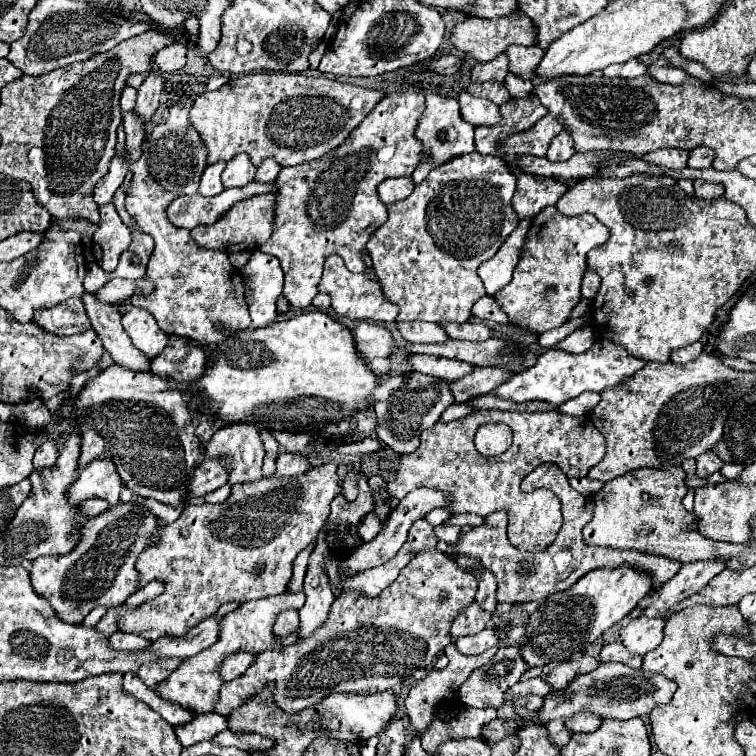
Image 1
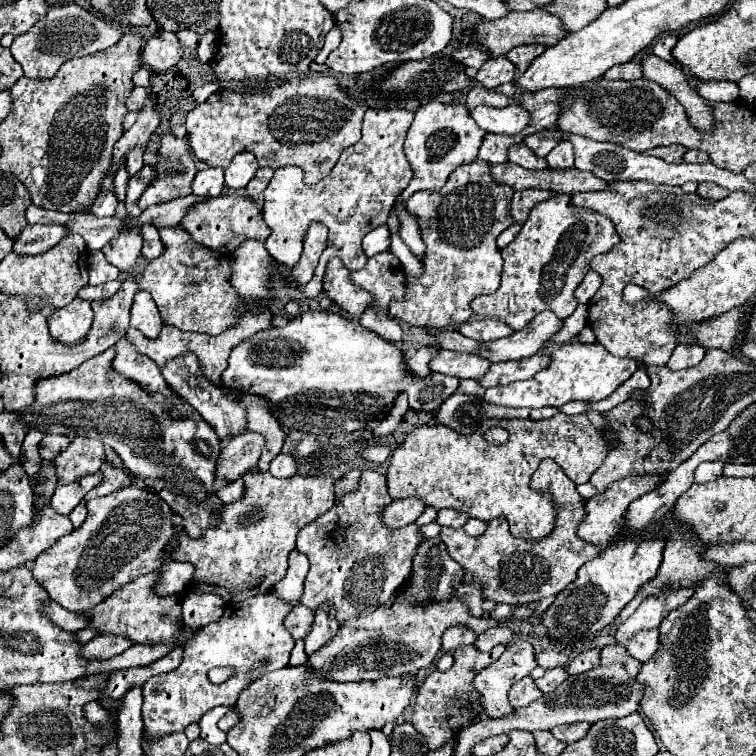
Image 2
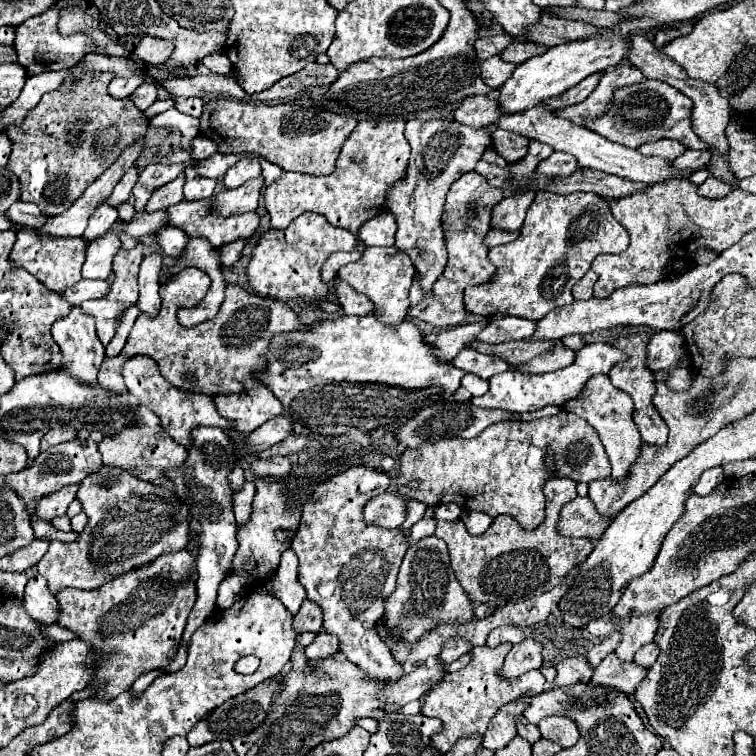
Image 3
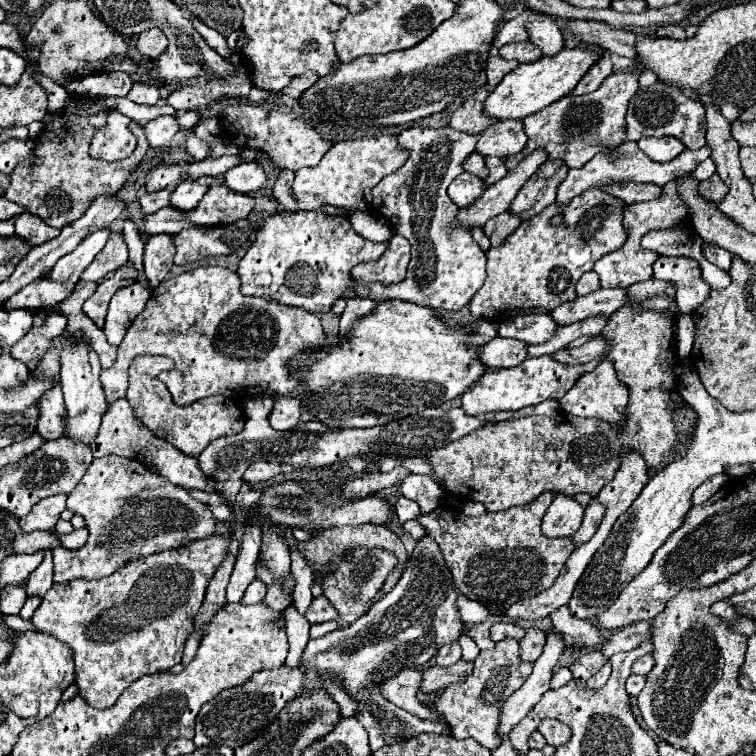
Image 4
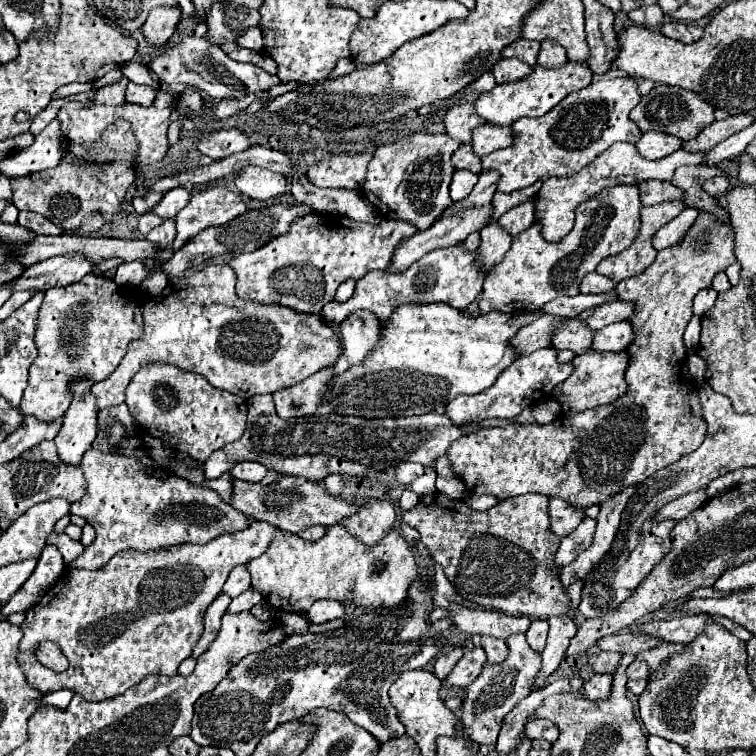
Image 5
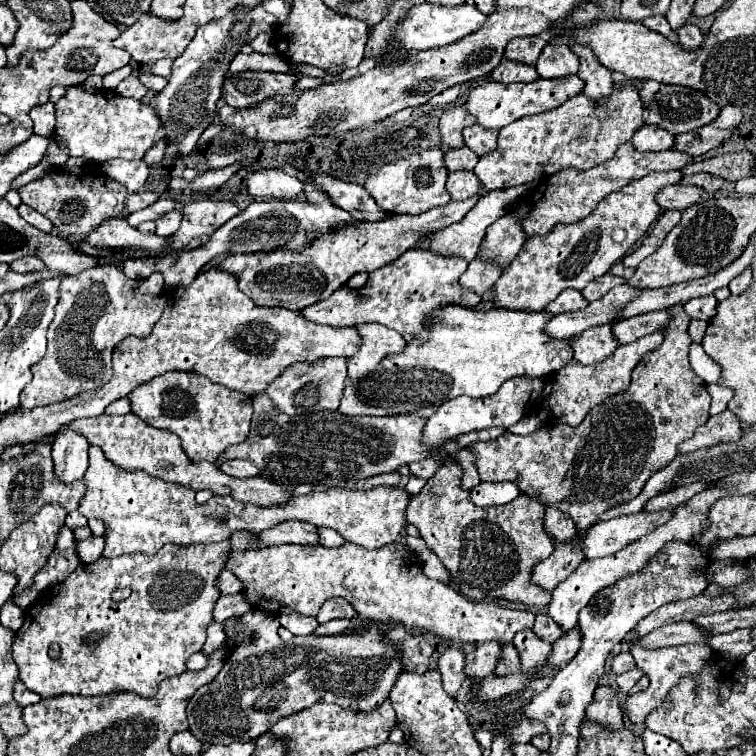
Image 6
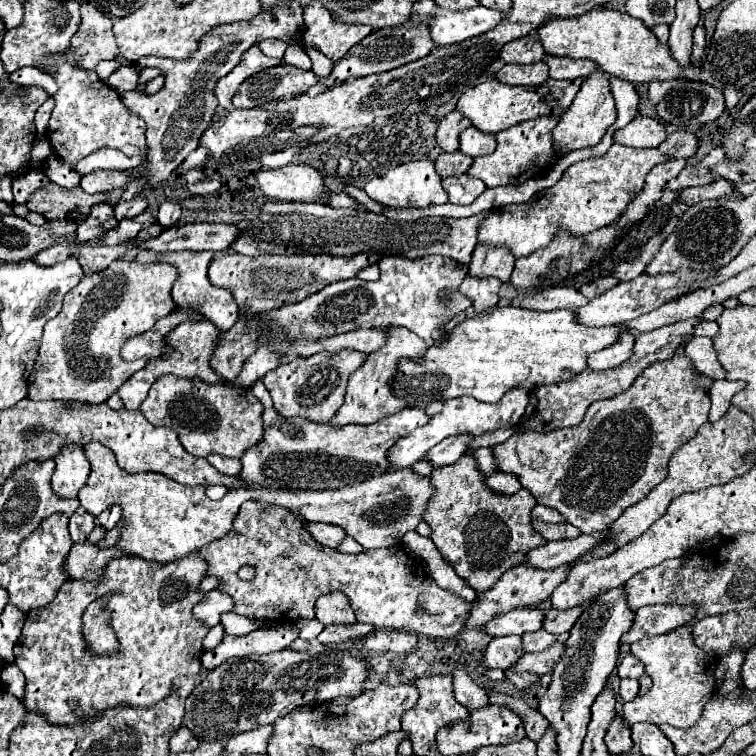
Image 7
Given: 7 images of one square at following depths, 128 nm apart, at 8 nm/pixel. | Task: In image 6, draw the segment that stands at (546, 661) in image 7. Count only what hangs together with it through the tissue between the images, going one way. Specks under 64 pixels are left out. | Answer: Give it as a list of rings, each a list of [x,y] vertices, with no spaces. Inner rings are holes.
[[[574,628],[552,644],[552,656],[548,660],[548,666],[564,668],[572,660],[572,656],[576,656],[578,650],[580,650],[580,628]]]

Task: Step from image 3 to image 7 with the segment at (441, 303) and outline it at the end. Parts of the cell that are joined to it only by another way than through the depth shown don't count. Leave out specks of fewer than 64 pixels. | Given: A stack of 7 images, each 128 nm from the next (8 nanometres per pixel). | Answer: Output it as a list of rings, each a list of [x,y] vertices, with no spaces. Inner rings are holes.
[[[468,174],[462,176],[448,176],[442,180],[444,190],[450,198],[450,204],[472,204],[484,190],[486,184],[478,178],[472,178]]]

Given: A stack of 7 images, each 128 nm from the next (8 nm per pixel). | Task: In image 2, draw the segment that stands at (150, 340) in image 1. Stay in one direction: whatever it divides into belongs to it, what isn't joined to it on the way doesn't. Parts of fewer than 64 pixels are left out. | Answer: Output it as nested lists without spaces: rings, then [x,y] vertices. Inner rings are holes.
[[[136,292],[130,308],[130,326],[140,330],[150,340],[160,336],[160,328],[162,328],[160,312],[148,292]]]

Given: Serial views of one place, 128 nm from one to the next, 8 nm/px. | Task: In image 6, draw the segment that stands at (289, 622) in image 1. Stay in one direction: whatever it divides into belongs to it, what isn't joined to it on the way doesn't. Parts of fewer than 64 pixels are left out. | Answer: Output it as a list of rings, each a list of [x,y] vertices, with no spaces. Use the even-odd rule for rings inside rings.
[[[330,598],[330,600],[326,600],[324,606],[320,608],[316,620],[318,620],[320,624],[324,624],[324,622],[330,622],[330,620],[334,620],[334,618],[354,618],[354,614],[356,614],[354,608],[352,608],[344,598]]]

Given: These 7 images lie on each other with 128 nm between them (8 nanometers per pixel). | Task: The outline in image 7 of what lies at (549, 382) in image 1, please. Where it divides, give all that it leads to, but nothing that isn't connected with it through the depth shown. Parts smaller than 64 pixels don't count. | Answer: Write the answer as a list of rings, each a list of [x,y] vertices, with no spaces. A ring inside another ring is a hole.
[[[512,388],[508,390],[498,402],[494,404],[484,404],[478,402],[470,396],[460,396],[460,398],[452,398],[446,400],[442,410],[430,418],[428,424],[416,428],[410,436],[402,438],[396,442],[396,446],[390,450],[388,460],[390,460],[390,470],[400,470],[400,468],[410,468],[414,462],[418,462],[432,446],[436,446],[438,442],[442,442],[448,436],[456,436],[456,434],[472,434],[472,436],[480,436],[484,432],[490,430],[498,430],[498,428],[510,428],[520,424],[524,410],[528,406],[528,390],[526,388]]]

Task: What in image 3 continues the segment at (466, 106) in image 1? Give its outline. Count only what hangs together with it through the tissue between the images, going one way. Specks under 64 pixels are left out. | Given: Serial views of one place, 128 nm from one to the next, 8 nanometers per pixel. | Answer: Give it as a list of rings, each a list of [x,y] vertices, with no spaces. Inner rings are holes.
[[[544,106],[528,108],[524,112],[504,114],[504,116],[500,116],[500,120],[494,126],[510,130],[510,132],[516,132],[520,136],[526,136],[528,140],[544,142],[544,144],[552,146],[554,150],[570,152],[570,154],[576,156],[580,168],[594,168],[594,170],[600,170],[600,172],[606,172],[606,174],[614,174],[614,176],[620,176],[620,178],[632,180],[632,182],[656,184],[656,182],[664,182],[664,180],[670,180],[670,178],[688,178],[692,172],[696,172],[696,170],[676,170],[674,164],[664,160],[664,158],[642,156],[638,150],[626,148],[626,146],[616,144],[616,142],[608,142],[606,138],[594,134],[588,128],[576,126],[570,120],[560,120],[560,116],[552,116],[552,112],[546,110]]]

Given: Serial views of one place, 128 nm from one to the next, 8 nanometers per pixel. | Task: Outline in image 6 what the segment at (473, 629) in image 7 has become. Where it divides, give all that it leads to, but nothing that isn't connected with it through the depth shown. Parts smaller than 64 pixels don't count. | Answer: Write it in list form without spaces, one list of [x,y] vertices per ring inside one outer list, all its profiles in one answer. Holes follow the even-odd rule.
[[[572,538],[560,542],[546,560],[536,564],[532,572],[532,582],[552,592],[562,580],[566,580],[578,568],[584,556],[580,556],[580,548],[576,548],[576,544],[572,544],[572,548],[568,548],[568,544],[572,544]]]

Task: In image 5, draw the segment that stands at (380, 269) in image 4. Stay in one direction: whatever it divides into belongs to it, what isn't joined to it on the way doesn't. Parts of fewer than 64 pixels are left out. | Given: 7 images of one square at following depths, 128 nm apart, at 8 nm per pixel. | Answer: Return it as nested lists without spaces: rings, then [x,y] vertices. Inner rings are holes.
[[[486,204],[486,206],[480,206],[480,208],[466,208],[464,212],[458,212],[456,216],[444,216],[440,218],[438,222],[432,224],[430,230],[426,232],[418,232],[416,236],[410,236],[410,240],[404,240],[404,244],[400,244],[396,248],[396,252],[392,254],[392,264],[388,264],[386,272],[406,272],[410,268],[410,264],[414,264],[420,256],[424,256],[426,252],[430,250],[436,250],[436,248],[446,248],[446,246],[456,246],[460,242],[464,242],[472,232],[478,232],[482,230],[492,218],[492,204]]]

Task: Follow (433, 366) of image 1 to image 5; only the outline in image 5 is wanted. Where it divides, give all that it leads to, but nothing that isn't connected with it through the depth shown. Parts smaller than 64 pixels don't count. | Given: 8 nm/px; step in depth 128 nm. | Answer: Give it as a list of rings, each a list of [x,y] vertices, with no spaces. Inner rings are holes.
[[[544,314],[532,324],[520,328],[520,332],[516,332],[516,336],[512,338],[512,348],[516,348],[516,354],[528,356],[540,348],[548,348],[550,334],[556,328],[556,322],[558,322],[558,316]]]

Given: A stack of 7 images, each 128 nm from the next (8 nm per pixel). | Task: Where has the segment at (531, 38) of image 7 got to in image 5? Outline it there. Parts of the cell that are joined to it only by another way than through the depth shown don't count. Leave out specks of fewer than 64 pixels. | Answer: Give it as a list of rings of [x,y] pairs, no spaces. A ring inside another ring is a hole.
[[[516,40],[516,42],[512,42],[510,46],[506,46],[502,50],[502,56],[504,58],[520,58],[522,62],[534,66],[538,50],[540,50],[540,42],[534,42],[534,40]]]

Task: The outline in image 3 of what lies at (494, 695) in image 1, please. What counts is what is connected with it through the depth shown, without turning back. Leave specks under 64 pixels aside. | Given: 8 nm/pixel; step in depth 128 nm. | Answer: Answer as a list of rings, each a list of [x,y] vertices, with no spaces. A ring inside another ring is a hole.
[[[526,638],[520,644],[512,646],[512,650],[508,652],[502,668],[500,668],[500,676],[504,678],[516,678],[524,672],[530,672],[534,668],[542,666],[542,644]],[[524,716],[518,720],[518,726],[516,726],[516,730],[518,730],[518,734],[522,736],[522,738],[526,738],[528,742],[538,742],[542,736],[540,736],[540,730],[538,730],[538,726],[536,724],[530,724]]]

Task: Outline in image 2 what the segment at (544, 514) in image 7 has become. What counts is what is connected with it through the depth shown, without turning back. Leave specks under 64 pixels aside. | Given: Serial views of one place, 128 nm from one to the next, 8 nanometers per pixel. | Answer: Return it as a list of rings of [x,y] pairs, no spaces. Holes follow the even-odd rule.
[[[636,474],[636,476],[626,476],[614,484],[610,484],[606,488],[606,492],[602,494],[596,494],[594,498],[590,498],[586,502],[586,516],[578,528],[578,536],[594,546],[602,546],[606,548],[608,544],[612,544],[612,540],[616,540],[616,536],[620,536],[620,532],[624,532],[624,512],[626,508],[630,506],[632,500],[638,498],[638,494],[644,494],[644,492],[652,492],[656,490],[664,480],[666,480],[668,474],[660,474],[660,476],[654,476],[654,474]]]

